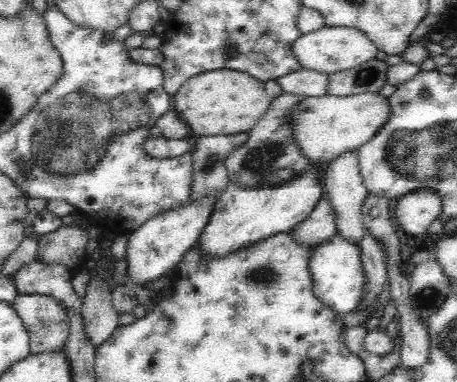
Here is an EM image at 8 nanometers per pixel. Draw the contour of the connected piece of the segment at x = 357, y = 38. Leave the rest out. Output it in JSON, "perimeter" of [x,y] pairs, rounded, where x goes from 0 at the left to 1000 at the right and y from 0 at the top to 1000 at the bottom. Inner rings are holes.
{"perimeter":[[[709,65],[687,84],[659,89],[641,110],[639,134],[659,181],[687,181],[720,196],[731,188],[748,188],[748,183],[766,183],[775,173],[788,173],[788,168],[818,154],[827,123],[781,73]]]}

